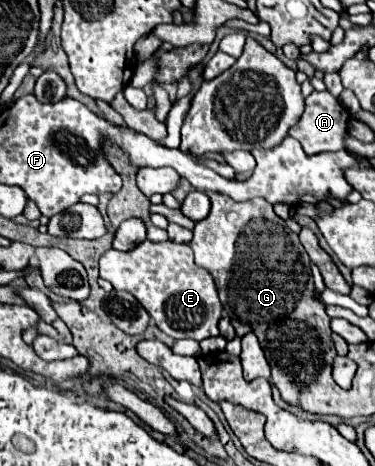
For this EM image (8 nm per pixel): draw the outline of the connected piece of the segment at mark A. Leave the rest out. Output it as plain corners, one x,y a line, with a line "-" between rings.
312,91
306,97
304,115
300,117
298,125
290,129
290,135
300,141
302,149
308,155
316,155
316,153
324,153
324,151
342,151
342,149
346,149
344,137
348,133
348,121
350,121
350,113
340,105
340,101
332,93

